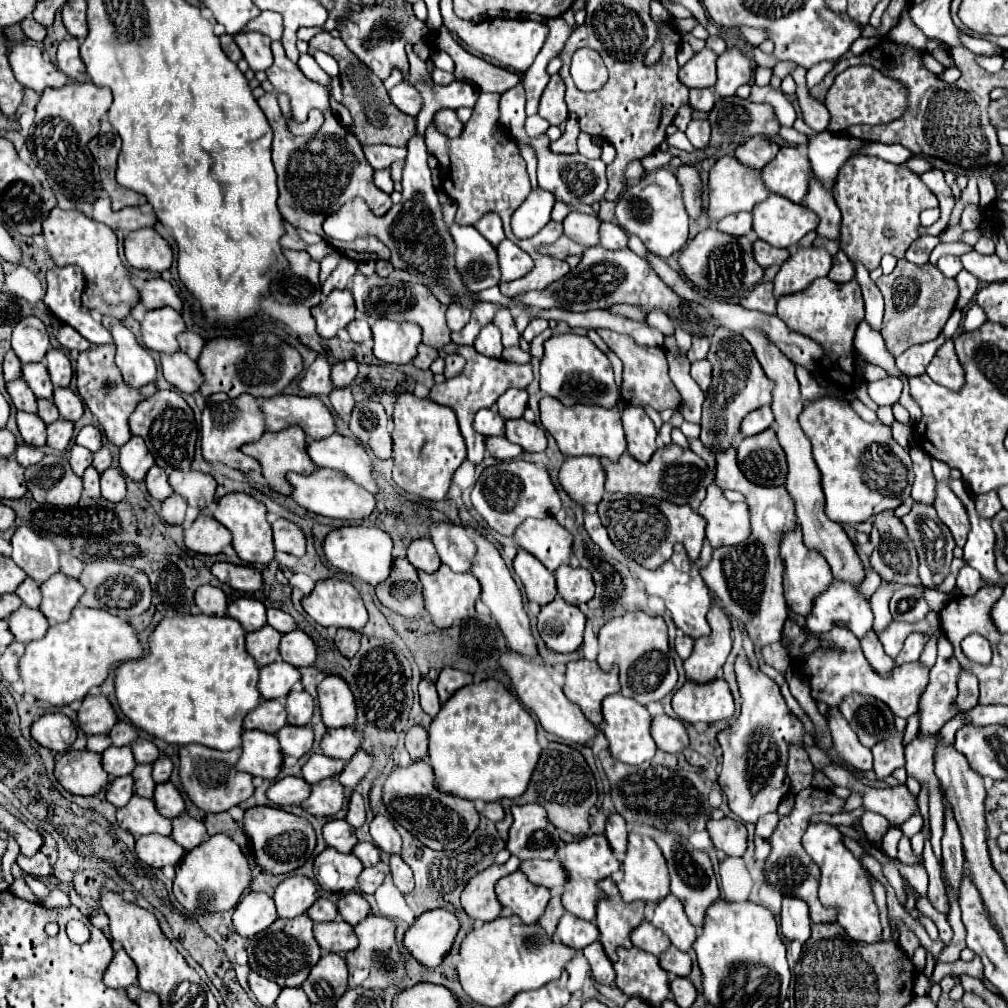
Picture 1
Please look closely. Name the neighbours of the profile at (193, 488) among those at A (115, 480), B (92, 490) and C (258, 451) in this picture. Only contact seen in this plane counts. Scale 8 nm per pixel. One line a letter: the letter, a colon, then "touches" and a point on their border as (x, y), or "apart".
A: apart
B: apart
C: apart

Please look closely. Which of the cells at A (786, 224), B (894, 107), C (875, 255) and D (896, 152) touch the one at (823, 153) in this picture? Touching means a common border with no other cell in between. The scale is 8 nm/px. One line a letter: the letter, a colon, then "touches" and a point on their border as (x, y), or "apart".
A: apart
B: touches (835, 132)
C: touches (839, 168)
D: touches (863, 147)

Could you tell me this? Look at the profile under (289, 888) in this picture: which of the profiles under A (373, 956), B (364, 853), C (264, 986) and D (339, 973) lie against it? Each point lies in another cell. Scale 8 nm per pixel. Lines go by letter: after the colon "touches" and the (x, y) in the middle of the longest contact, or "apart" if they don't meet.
A: apart
B: apart
C: apart
D: apart

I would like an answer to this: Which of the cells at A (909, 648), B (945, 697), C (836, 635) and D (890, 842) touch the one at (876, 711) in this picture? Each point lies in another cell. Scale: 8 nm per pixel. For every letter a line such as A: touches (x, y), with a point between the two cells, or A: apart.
A: apart
B: apart
C: touches (872, 696)
D: apart

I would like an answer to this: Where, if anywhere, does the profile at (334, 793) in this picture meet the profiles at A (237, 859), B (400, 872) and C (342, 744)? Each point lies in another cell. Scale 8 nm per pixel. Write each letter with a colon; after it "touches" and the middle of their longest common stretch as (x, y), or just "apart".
A: apart
B: apart
C: apart

